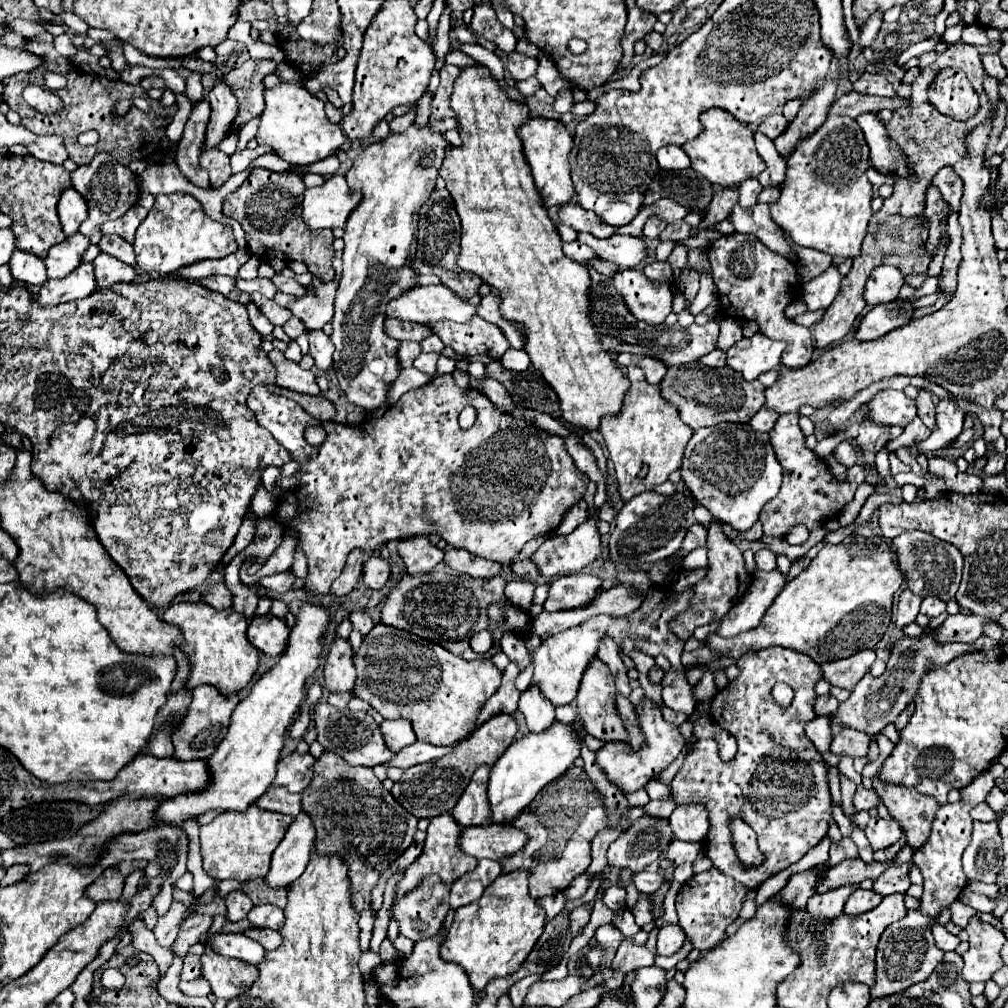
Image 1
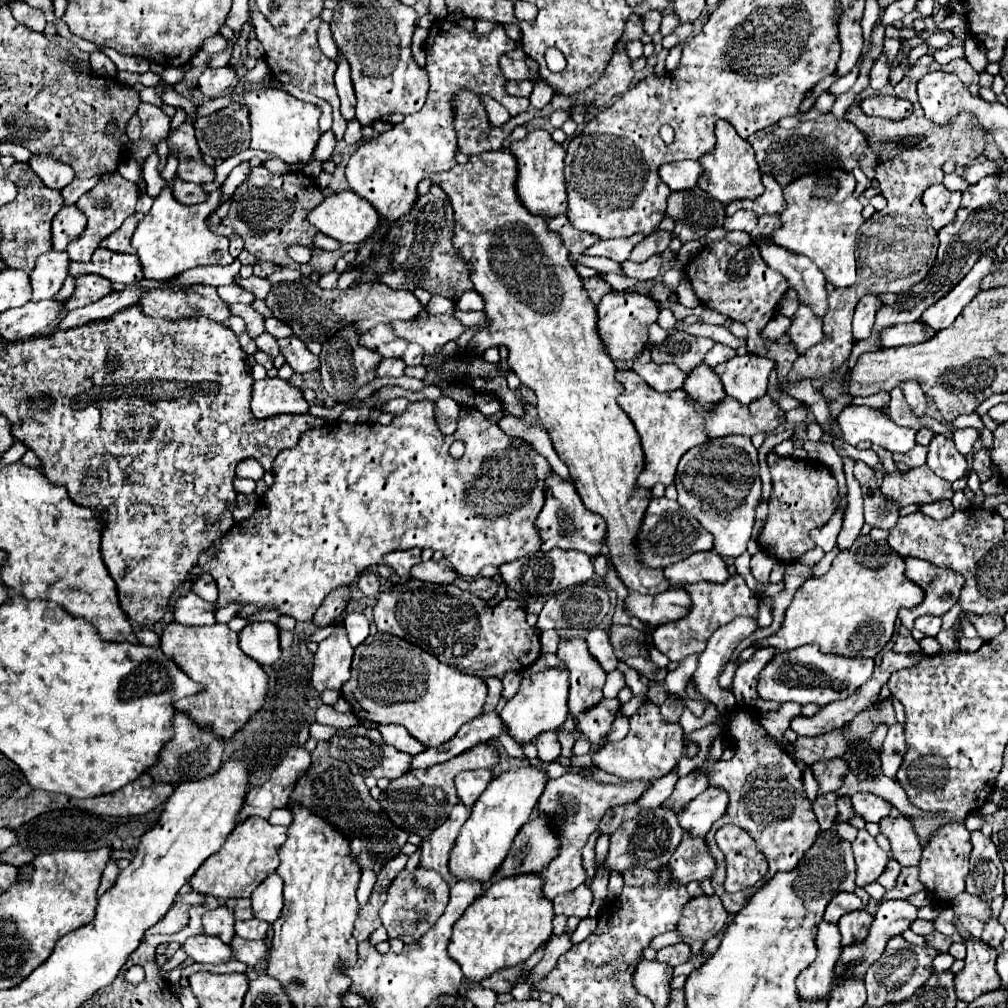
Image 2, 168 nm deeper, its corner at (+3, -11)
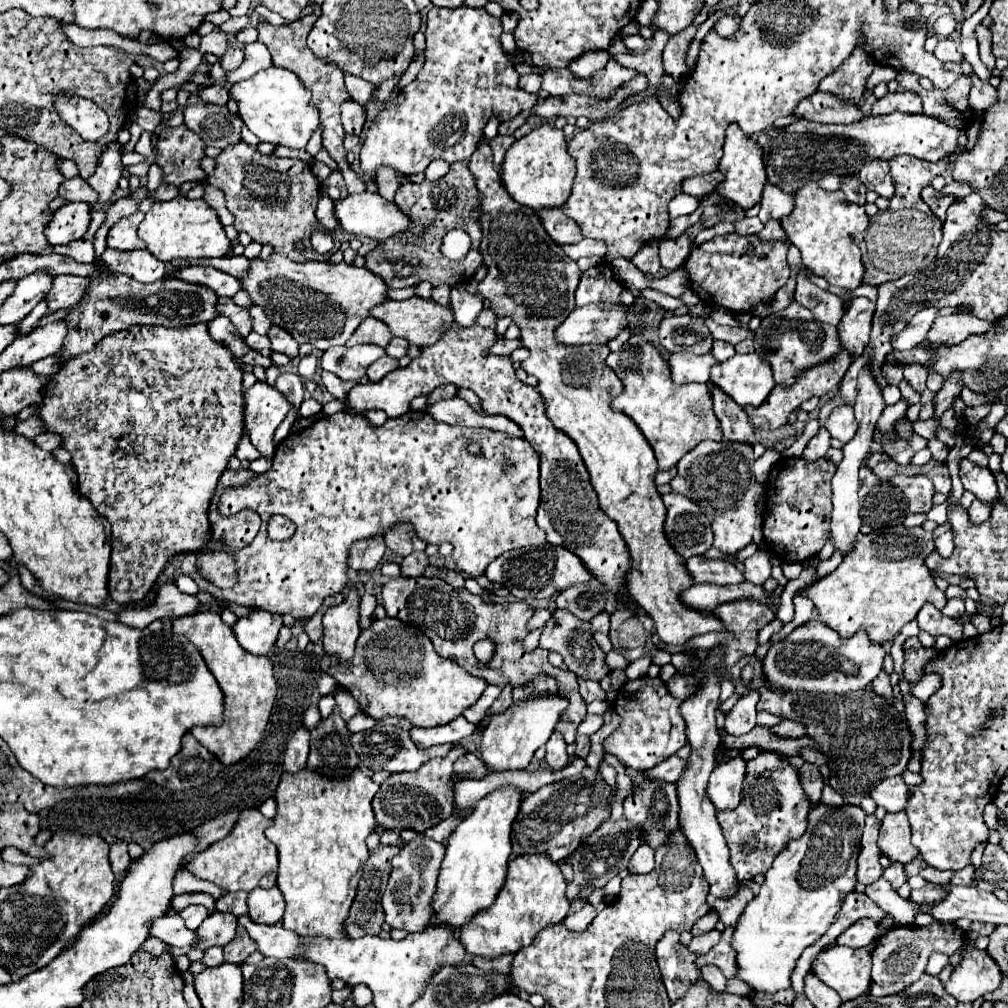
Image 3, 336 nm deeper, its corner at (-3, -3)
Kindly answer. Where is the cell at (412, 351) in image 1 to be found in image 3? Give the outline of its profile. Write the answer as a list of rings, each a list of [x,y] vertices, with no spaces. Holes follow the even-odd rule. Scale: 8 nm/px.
[[[382,356],[382,358],[378,358],[378,360],[368,368],[366,378],[368,378],[370,382],[378,382],[378,380],[382,380],[388,372],[392,372],[392,370],[396,370],[396,368],[398,368],[398,360],[390,358],[390,356]]]

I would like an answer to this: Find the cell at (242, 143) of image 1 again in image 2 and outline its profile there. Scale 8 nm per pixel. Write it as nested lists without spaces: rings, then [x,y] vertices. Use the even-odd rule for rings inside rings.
[[[169,155],[166,166],[160,173],[166,180],[164,190],[154,200],[152,210],[144,216],[144,220],[138,224],[138,228],[132,236],[132,246],[136,248],[136,254],[140,258],[140,266],[142,266],[146,280],[170,280],[172,276],[176,276],[178,272],[184,272],[188,268],[210,266],[210,264],[226,266],[226,264],[234,262],[234,258],[228,252],[228,238],[214,234],[206,224],[208,214],[218,208],[221,186],[211,192],[206,202],[202,202],[202,204],[196,204],[196,206],[180,204],[172,196],[173,179],[177,166],[177,157]]]

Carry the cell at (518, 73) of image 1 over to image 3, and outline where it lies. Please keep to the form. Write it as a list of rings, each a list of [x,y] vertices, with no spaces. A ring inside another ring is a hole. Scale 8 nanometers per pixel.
[[[526,74],[526,76],[520,76],[520,86],[526,90],[526,92],[532,92],[532,94],[536,94],[538,90],[540,90],[540,84],[542,84],[542,80],[540,80],[540,74]]]

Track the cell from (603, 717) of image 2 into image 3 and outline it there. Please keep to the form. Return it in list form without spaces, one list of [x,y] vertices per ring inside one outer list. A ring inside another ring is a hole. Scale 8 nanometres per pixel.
[[[578,680],[578,684],[580,684],[580,694],[588,704],[592,700],[606,700],[606,692],[600,688],[596,680]]]

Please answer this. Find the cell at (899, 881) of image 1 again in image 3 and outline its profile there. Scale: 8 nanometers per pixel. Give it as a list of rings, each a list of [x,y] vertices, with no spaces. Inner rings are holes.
[[[922,868],[920,870],[920,876],[928,882],[934,882],[934,884],[948,884],[952,880],[952,872],[950,870],[936,870],[936,868]]]

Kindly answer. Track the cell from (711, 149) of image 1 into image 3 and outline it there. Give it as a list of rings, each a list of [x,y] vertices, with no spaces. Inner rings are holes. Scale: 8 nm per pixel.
[[[732,124],[728,130],[726,130],[726,142],[724,142],[724,156],[720,160],[720,168],[718,168],[722,174],[724,174],[724,184],[718,186],[718,194],[732,200],[734,204],[742,206],[744,210],[752,208],[760,196],[762,196],[762,190],[766,186],[766,170],[764,170],[764,160],[762,160],[762,148],[758,146],[758,142],[754,142],[752,138],[748,138],[740,128],[738,124]]]

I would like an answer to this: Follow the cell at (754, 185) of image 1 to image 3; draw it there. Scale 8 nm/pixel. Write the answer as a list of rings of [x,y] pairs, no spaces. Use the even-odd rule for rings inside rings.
[[[754,216],[754,218],[744,218],[744,220],[738,220],[736,222],[736,234],[740,234],[740,236],[750,236],[750,234],[758,234],[760,230],[762,230],[762,222],[758,220],[758,216]]]

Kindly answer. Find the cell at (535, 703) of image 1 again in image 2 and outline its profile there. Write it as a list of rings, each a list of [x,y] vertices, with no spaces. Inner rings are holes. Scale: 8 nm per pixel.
[[[544,732],[540,736],[536,736],[536,740],[532,740],[532,744],[538,750],[538,758],[542,762],[554,762],[560,756],[560,742],[558,736],[554,732]]]

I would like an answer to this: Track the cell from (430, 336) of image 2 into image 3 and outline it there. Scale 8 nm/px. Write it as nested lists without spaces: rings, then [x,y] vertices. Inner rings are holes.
[[[412,296],[412,298],[402,300],[402,302],[388,300],[386,304],[378,304],[378,308],[370,310],[370,316],[382,320],[390,328],[390,334],[394,334],[398,338],[404,338],[408,344],[414,344],[414,346],[430,346],[430,344],[434,344],[436,340],[440,340],[444,330],[454,320],[450,308],[440,306],[434,300],[426,300],[426,298],[418,298],[418,296]]]

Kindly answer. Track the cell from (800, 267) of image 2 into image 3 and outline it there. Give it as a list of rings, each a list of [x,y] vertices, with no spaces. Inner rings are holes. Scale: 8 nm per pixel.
[[[802,270],[798,274],[798,284],[796,284],[796,292],[794,292],[796,302],[802,304],[804,308],[808,308],[816,320],[838,326],[838,322],[844,314],[842,298],[838,298],[826,290],[820,290],[818,286],[814,286],[808,280],[808,276],[810,274],[806,270]]]

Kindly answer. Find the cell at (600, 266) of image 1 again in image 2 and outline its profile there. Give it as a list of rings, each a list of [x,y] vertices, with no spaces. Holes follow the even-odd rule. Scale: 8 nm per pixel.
[[[592,276],[592,278],[584,280],[584,288],[586,288],[586,292],[594,304],[598,304],[604,294],[612,292],[612,286],[608,282],[604,282],[600,276]]]

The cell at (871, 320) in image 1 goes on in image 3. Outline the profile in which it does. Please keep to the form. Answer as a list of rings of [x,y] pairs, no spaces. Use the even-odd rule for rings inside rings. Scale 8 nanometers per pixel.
[[[960,312],[960,314],[952,314],[952,316],[938,316],[928,332],[928,340],[930,342],[950,342],[950,344],[960,344],[962,340],[966,340],[966,336],[972,334],[986,334],[992,328],[992,322],[984,322],[978,320],[976,316],[968,314],[968,312]]]

